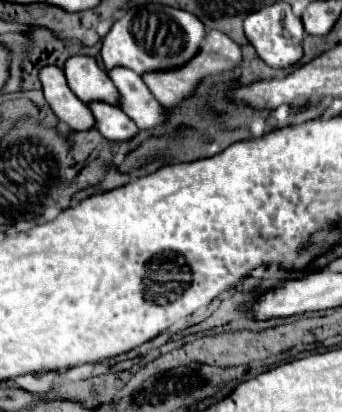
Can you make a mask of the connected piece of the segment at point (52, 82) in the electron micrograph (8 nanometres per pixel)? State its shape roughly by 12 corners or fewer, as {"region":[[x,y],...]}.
{"region":[[44,67],[40,81],[54,115],[70,131],[94,117],[68,87],[64,71]]}

